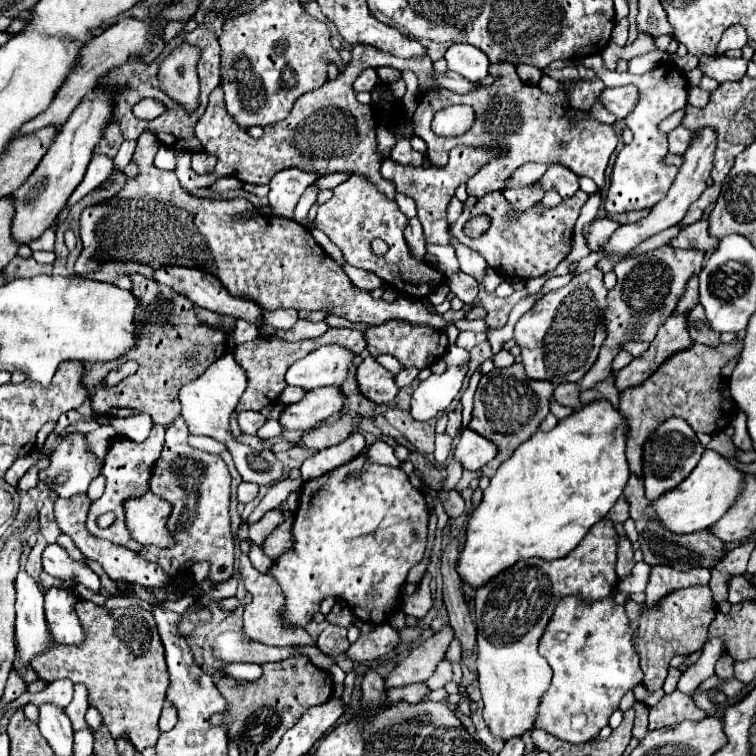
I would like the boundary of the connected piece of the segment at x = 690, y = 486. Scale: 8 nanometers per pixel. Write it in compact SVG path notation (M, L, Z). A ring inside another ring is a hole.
M705 450L703 458L695 466L695 470L677 488L669 490L659 500L653 500L647 514L649 516L657 514L657 518L663 522L663 526L677 534L707 530L741 496L743 484L745 484L745 474L739 470L737 464L731 464L725 456L721 456L715 450Z

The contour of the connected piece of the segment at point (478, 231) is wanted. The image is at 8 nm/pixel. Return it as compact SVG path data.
M475 216L475 218L471 218L471 220L465 224L463 232L465 232L465 236L469 236L469 238L479 238L487 228L489 228L489 218L487 218L487 216Z

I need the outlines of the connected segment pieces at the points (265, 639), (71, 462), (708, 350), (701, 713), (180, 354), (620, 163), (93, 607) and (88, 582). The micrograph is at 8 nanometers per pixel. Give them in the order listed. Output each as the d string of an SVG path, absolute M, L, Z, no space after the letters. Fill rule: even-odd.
M245 552L239 554L239 574L241 574L241 582L245 584L247 592L253 596L253 600L249 604L245 604L245 624L243 624L243 630L251 640L271 644L271 646L315 646L315 640L307 634L307 630L287 628L281 622L281 616L279 616L279 612L283 610L281 588L277 586L277 582L271 576L257 572Z
M83 434L63 436L55 446L51 464L45 468L39 478L49 484L61 498L87 492L87 486L101 472L99 460L87 450Z
M735 340L719 346L705 346L695 342L689 350L681 350L665 360L657 372L641 382L639 386L627 388L621 394L619 410L629 422L629 442L627 442L627 460L631 472L643 480L643 446L649 434L665 420L679 416L689 422L695 432L717 434L723 432L737 414L737 404L729 394L727 380L721 376L723 366L737 358L743 350L743 340Z
M675 690L673 694L667 694L665 698L661 698L659 704L649 710L649 730L675 726L683 720L697 722L703 718L707 718L707 712L695 706L693 698L683 696L683 692Z
M131 274L129 278L133 280L133 294L139 298L143 308L139 318L141 340L125 355L131 355L130 358L141 368L135 376L123 378L115 388L99 388L99 362L85 362L83 382L89 390L89 402L95 414L105 414L107 408L113 408L107 412L109 416L147 412L155 424L169 426L181 412L177 390L185 382L197 378L219 356L223 356L225 334L201 324L193 314L193 302L183 294L177 294L141 274ZM201 326L207 326L207 338L205 332L201 332Z
M600 55L586 56L583 60L569 60L569 62L555 62L549 68L545 68L545 74L555 68L563 66L577 66L583 64L587 68L593 68L605 86L623 86L623 84L633 84L639 90L639 100L637 106L629 112L625 118L627 128L633 132L633 142L623 146L623 150L617 154L613 172L611 172L611 184L607 190L607 200L605 208L609 212L629 212L629 210L643 210L655 206L661 198L665 198L669 186L673 184L673 178L677 174L677 166L667 166L663 160L667 156L667 136L657 130L657 124L667 118L669 114L685 108L687 104L687 92L689 92L689 82L687 78L671 64L663 62L655 66L653 70L633 76L629 72L617 72L617 70L605 70Z
M79 600L75 606L79 620L87 632L87 640L79 646L65 646L57 644L53 650L49 650L43 656L37 656L33 660L33 668L43 680L59 680L69 678L75 684L81 682L89 688L89 704L95 704L97 710L103 716L103 722L107 724L111 736L115 740L127 736L135 748L141 752L145 748L155 748L159 738L159 716L165 702L165 690L169 688L169 672L165 666L165 654L161 646L161 638L157 634L157 624L153 622L153 614L149 610L143 610L139 606L127 606L127 608L103 608L93 602Z
M49 544L43 550L43 570L55 578L63 578L63 580L75 578L87 590L93 590L93 592L101 590L99 576L87 564L71 560L67 552L57 544Z

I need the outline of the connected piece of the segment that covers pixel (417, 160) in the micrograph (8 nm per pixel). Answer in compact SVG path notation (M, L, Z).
M399 138L397 146L391 150L391 160L399 162L399 164L421 166L421 164L427 160L427 156L425 156L425 154L421 154L421 152L415 152L415 150L411 148L409 140L405 140L405 138Z

